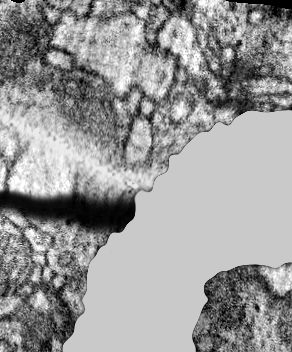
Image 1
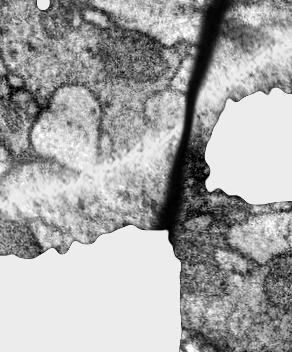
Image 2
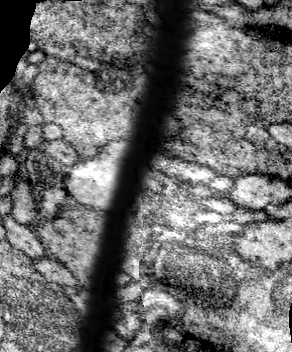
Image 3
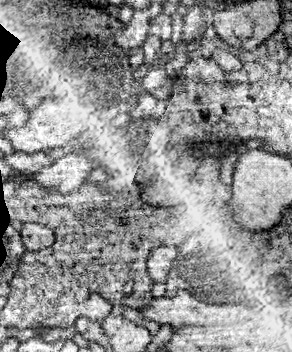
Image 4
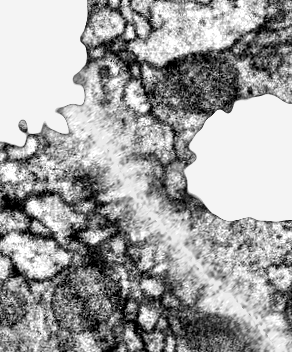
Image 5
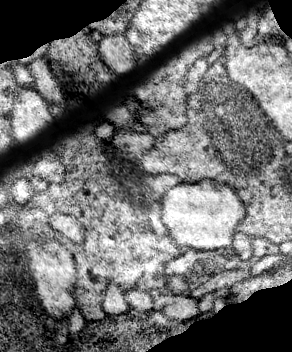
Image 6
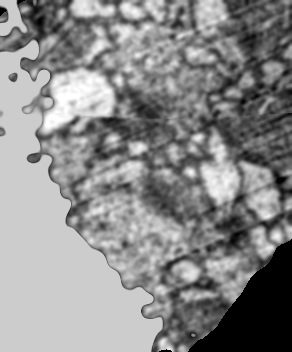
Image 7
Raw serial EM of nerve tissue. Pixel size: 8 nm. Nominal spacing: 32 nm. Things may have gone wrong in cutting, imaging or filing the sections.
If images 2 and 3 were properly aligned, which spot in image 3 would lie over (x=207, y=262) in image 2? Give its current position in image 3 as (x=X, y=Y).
(x=219, y=271)

